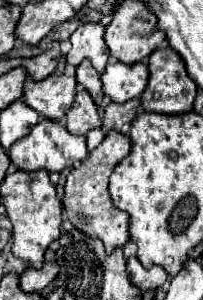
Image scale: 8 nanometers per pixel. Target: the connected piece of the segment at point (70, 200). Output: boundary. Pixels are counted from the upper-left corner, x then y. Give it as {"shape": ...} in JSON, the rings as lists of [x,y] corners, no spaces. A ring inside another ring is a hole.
{"shape":[[[110,131],[106,135],[106,139],[94,151],[88,153],[88,157],[82,161],[82,165],[72,169],[66,177],[66,187],[64,187],[66,193],[64,193],[62,205],[66,209],[68,221],[76,229],[86,233],[88,237],[104,241],[108,253],[112,253],[118,247],[124,247],[130,241],[130,233],[128,233],[130,217],[124,211],[114,207],[114,203],[110,199],[110,193],[108,193],[108,177],[112,175],[114,167],[128,153],[130,153],[130,139],[122,133],[118,133],[118,131]]]}

